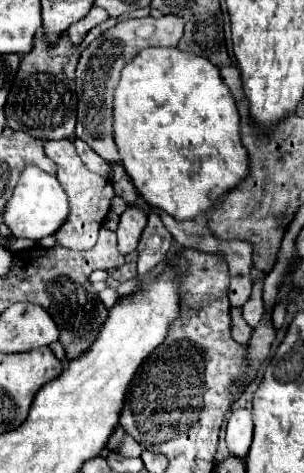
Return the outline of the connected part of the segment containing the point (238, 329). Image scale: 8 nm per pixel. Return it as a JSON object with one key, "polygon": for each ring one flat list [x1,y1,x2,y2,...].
{"polygon":[[239,307,231,309,231,319,233,319,233,325,231,325,233,339,235,339,237,343,241,343,241,345,247,345,247,323,243,321]]}

